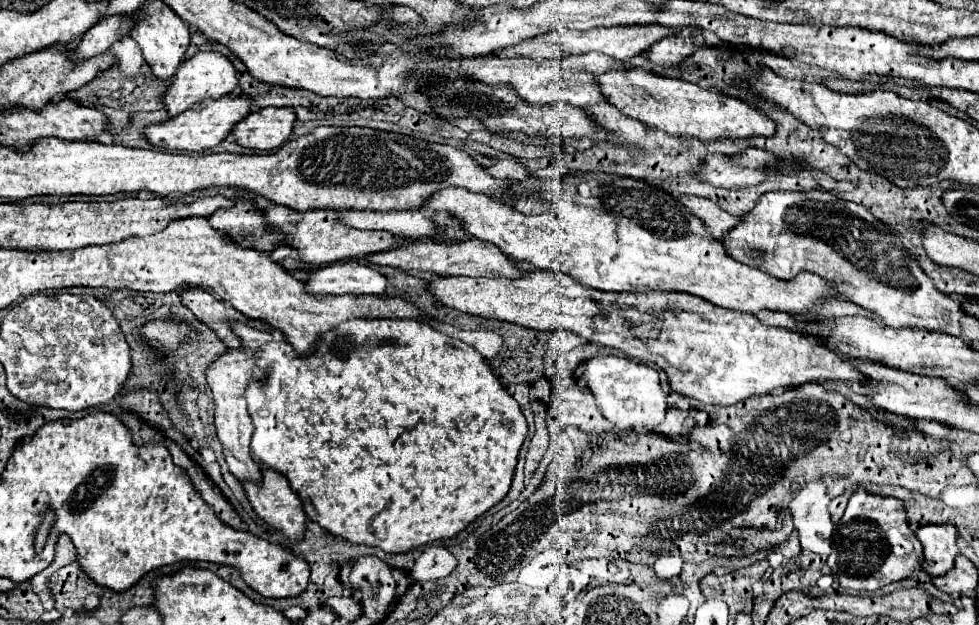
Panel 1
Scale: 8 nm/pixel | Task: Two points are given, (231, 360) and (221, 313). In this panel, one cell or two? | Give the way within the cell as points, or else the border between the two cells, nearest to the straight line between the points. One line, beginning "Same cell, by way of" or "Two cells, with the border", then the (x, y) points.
Two cells, with the border (229, 348), (240, 349), (242, 347), (242, 339), (232, 331), (231, 324), (233, 322), (242, 322), (244, 325), (249, 325), (260, 331), (266, 331)

